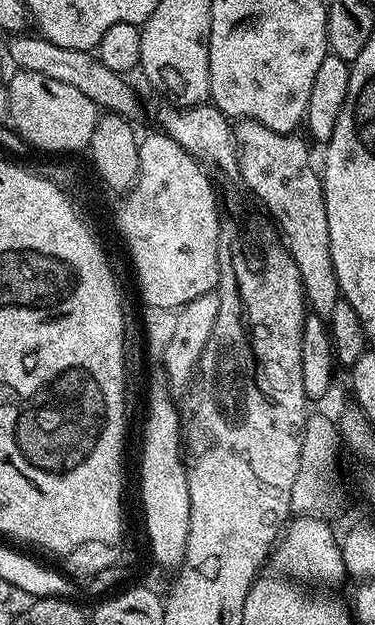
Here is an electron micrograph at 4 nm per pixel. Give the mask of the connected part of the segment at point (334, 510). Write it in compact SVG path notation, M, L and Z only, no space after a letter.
M308 415L303 428L303 445L297 478L293 482L291 507L305 516L332 518L343 508L343 480L339 477L339 448L341 437L339 425L327 416Z

